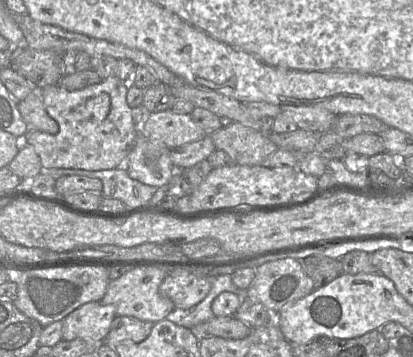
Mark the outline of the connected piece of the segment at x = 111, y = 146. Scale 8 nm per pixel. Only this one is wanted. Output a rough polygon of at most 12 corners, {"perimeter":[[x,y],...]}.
{"perimeter":[[112,75],[39,90],[57,134],[28,130],[43,170],[122,167],[138,134]]}

